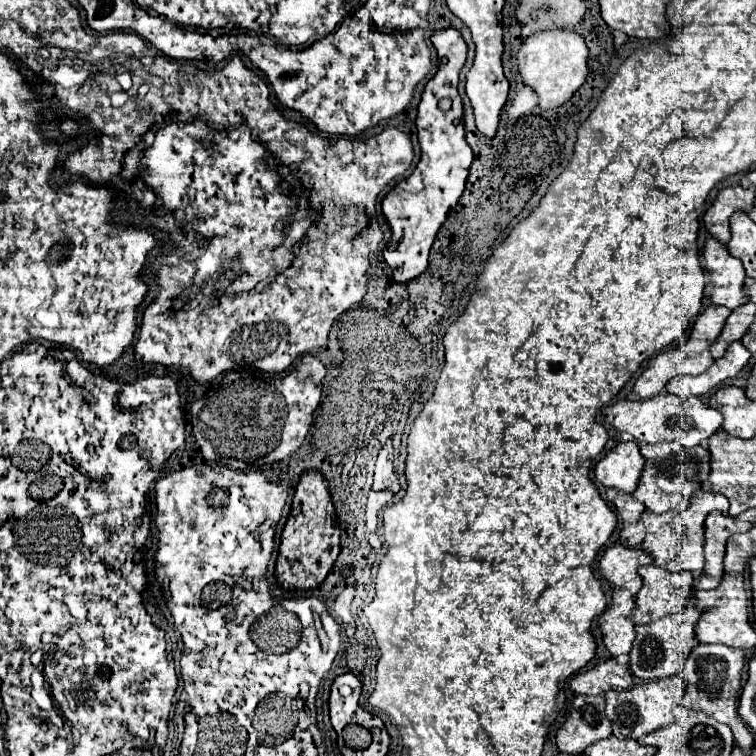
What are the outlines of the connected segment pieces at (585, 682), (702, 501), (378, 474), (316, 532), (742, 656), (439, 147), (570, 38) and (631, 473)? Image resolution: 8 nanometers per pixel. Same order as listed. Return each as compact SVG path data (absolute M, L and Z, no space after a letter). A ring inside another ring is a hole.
M617 659L603 661L595 665L589 671L577 673L571 679L571 689L575 693L583 695L597 695L603 693L605 689L629 689L633 685L633 675L625 663L619 663Z
M699 491L699 497L695 497L687 509L671 509L661 515L645 511L641 515L641 521L645 523L645 539L641 547L653 555L653 563L659 567L665 567L669 571L691 571L693 575L699 575L705 565L705 517L715 509L729 515L728 499L723 495Z
M391 441L385 443L381 449L377 463L375 463L375 481L373 481L373 491L399 491L399 481L393 469L393 447Z
M305 473L295 491L291 513L287 517L281 547L275 563L275 577L285 591L309 591L319 587L339 555L339 525L333 511L327 481L321 473Z
M699 643L691 651L689 659L685 661L685 667L681 673L687 683L685 697L683 697L685 705L695 711L703 711L703 713L711 715L719 723L729 725L737 747L741 747L745 753L749 753L755 745L755 739L753 739L749 727L743 723L743 719L737 713L737 705L739 705L737 695L741 689L741 673L743 673L745 663L747 663L747 653L743 649L725 647L719 643Z
M453 27L443 29L431 37L433 47L439 57L439 71L431 81L427 81L417 113L417 135L421 145L421 159L415 171L395 185L395 189L383 199L383 213L391 225L393 237L387 243L383 257L393 269L393 279L397 283L409 283L411 277L419 277L429 267L429 251L437 237L437 231L447 221L449 211L457 205L473 163L473 151L463 135L463 105L457 93L459 71L467 59L467 43L461 33ZM439 99L451 99L453 107L449 111L439 111Z
M555 27L529 35L517 53L519 73L523 81L537 91L539 105L543 109L555 109L571 99L571 95L585 83L587 59L589 49L585 39L575 29L567 27Z
M635 441L617 443L595 467L595 477L605 487L617 487L633 493L641 473L643 473L643 455L639 453L639 445Z

